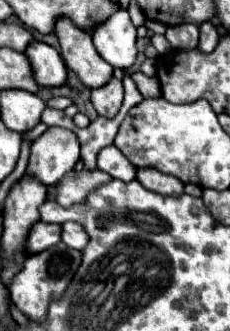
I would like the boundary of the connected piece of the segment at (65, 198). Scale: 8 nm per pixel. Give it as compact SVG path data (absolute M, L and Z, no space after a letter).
M94 169L94 171L70 171L70 175L64 175L56 187L56 201L62 205L62 207L70 207L70 205L76 205L76 203L82 203L86 199L86 195L96 189L98 185L102 183L108 183L112 177L100 169Z

